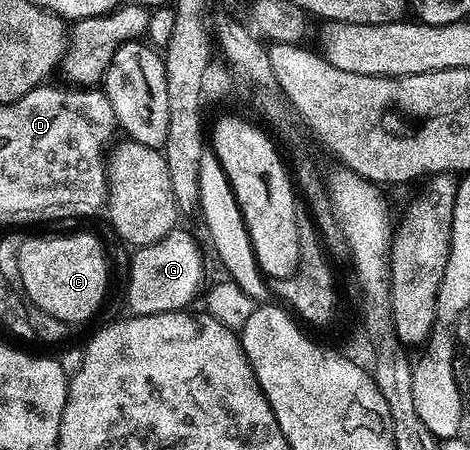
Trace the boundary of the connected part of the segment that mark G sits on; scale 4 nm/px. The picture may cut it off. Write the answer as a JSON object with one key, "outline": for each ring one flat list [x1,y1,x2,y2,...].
{"outline":[[169,232,151,244,141,245,130,260,130,281,126,284,126,304,135,316,183,311,203,287,202,254,186,232]]}

